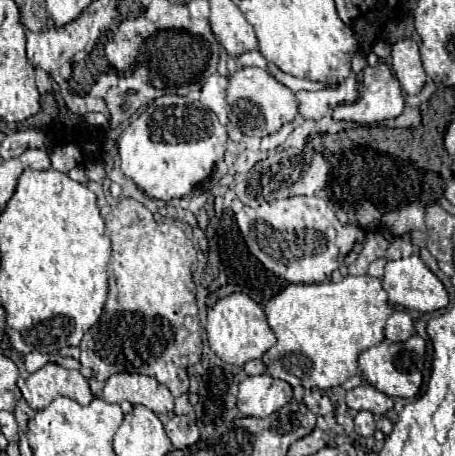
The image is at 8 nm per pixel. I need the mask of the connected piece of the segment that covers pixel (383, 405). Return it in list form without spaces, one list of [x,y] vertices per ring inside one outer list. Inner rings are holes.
[[[365,383],[361,387],[355,387],[347,391],[347,405],[355,411],[371,411],[375,415],[385,415],[389,409],[393,409],[393,399],[385,393],[377,391],[373,385]]]

